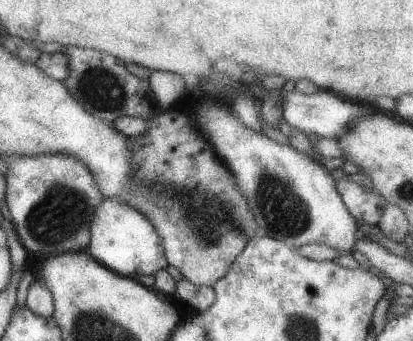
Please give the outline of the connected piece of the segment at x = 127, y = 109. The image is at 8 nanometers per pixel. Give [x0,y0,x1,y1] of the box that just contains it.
[60,45,162,123]

